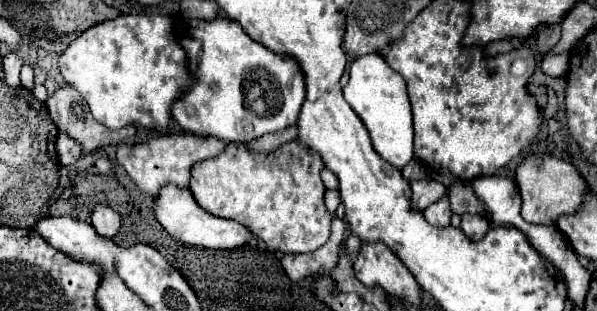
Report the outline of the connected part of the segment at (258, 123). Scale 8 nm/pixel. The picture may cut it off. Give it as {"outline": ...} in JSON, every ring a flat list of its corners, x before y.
{"outline":[[216,17,210,21,184,19,184,25,184,35,176,35,176,41,188,55,188,69,192,71,194,83,188,87,188,91,182,91,180,99,172,105,172,117,184,131,212,135,226,143,248,143,298,121,298,113,306,97,304,73,298,61,288,55,274,53,262,43,256,43,242,31,240,23,228,17]]}

